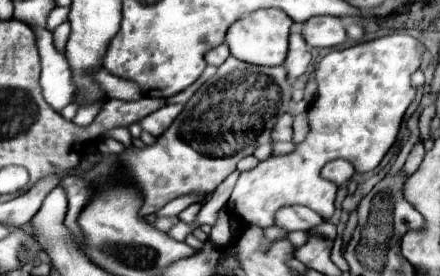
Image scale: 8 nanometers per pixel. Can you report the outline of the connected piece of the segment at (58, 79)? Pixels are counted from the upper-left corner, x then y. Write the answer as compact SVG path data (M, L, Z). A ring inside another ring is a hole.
M33 26L33 32L37 36L37 48L41 56L43 98L49 106L55 108L55 112L61 112L67 104L71 104L71 98L75 94L69 64L65 60L65 54L55 50L53 36L49 30Z

